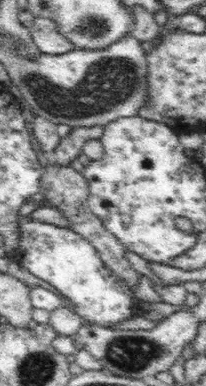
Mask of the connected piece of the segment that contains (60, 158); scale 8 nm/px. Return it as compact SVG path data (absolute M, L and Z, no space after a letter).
M97 125L92 127L74 127L72 132L63 137L55 148L55 162L58 166L69 166L71 160L75 160L82 153L85 142L89 138L101 139L104 126Z

